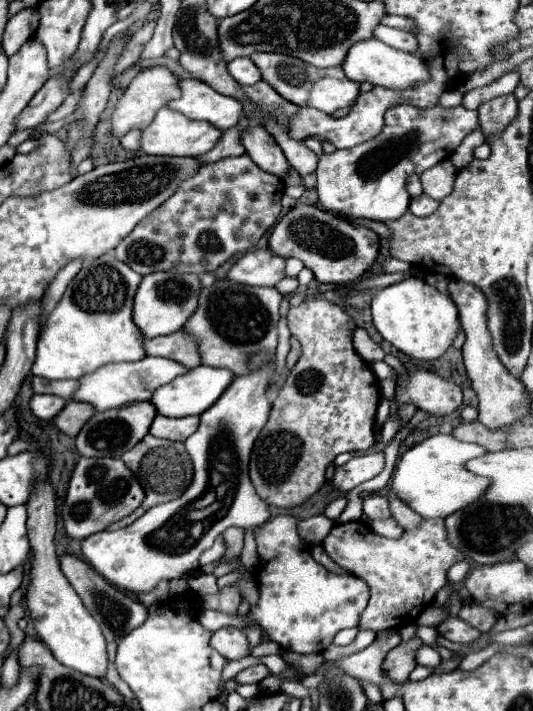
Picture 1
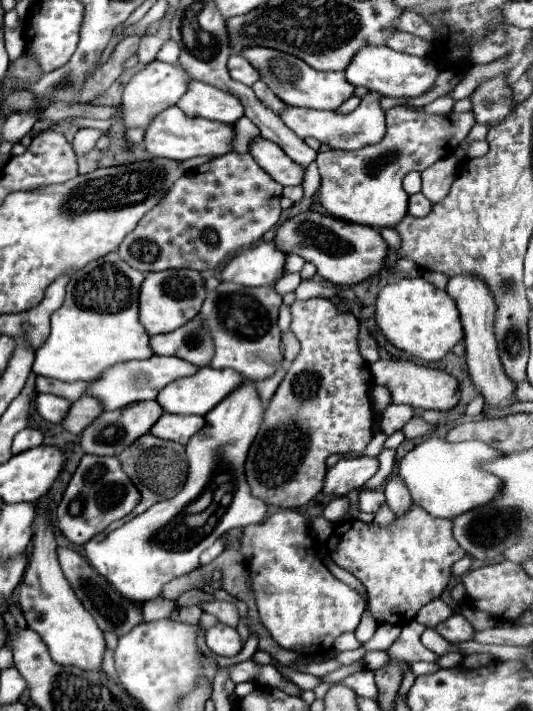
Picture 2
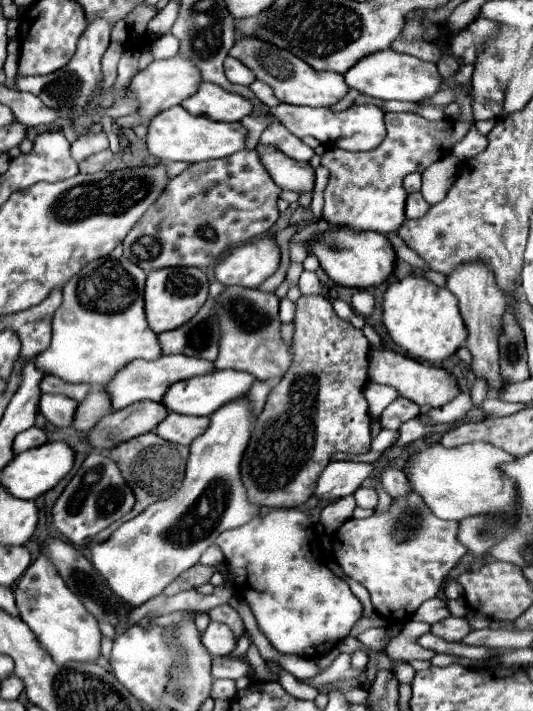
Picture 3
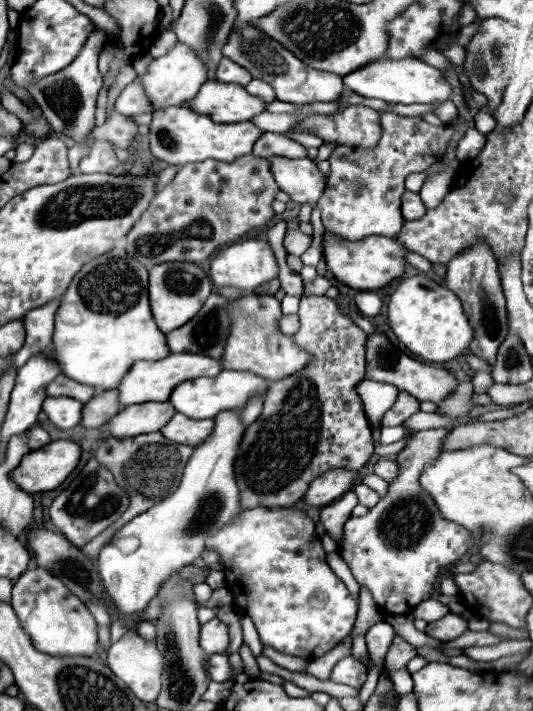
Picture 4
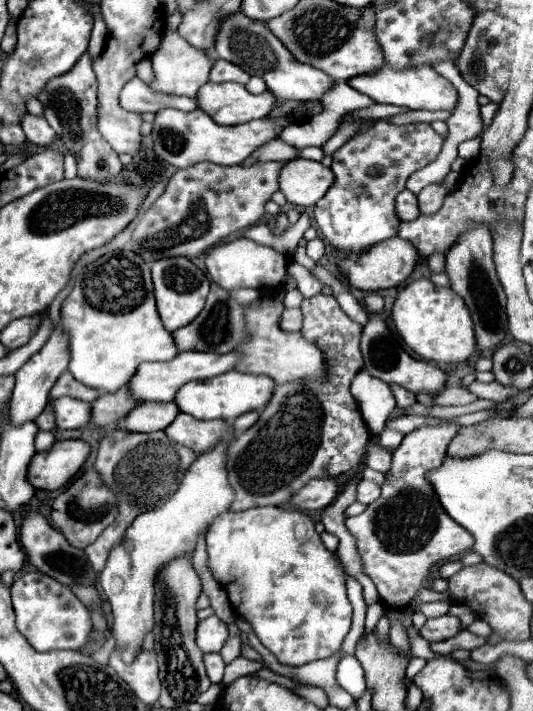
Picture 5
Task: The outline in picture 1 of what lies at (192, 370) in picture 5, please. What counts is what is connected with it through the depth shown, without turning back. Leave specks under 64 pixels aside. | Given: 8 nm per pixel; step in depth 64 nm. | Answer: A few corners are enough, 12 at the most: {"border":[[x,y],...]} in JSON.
{"border":[[168,358],[118,362],[80,378],[74,400],[98,412],[150,400],[186,374]]}

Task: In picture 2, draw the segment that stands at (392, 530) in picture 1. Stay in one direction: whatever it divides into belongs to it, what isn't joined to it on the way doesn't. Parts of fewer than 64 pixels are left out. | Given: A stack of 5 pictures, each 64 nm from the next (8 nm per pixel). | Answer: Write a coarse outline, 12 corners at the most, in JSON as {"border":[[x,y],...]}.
{"border":[[384,502],[374,516],[376,524],[388,526],[394,520],[390,506]]}

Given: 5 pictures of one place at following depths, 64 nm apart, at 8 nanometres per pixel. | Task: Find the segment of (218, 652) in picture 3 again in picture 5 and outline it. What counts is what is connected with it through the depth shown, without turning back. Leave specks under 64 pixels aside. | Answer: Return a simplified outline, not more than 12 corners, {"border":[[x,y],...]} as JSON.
{"border":[[216,614],[196,626],[202,652],[220,652],[228,628]]}

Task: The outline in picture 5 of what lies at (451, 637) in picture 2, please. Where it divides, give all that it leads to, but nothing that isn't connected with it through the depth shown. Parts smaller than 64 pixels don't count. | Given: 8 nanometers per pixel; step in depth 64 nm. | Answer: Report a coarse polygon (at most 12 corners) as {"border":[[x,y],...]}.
{"border":[[456,616],[428,618],[420,634],[440,642],[460,632]]}

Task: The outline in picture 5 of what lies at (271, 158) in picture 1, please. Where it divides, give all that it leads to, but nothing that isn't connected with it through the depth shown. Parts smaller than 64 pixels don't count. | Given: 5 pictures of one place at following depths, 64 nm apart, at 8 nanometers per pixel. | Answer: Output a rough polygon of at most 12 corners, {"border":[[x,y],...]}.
{"border":[[292,160],[280,190],[296,206],[314,206],[332,184],[332,170]]}

